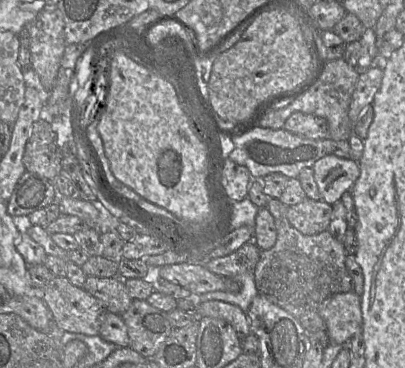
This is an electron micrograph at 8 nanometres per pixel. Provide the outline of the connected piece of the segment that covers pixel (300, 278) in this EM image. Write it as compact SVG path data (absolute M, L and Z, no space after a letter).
M269 198L266 208L275 220L277 239L273 247L261 250L260 259L254 268L257 292L293 315L307 333L315 333L320 344L325 348L330 342L326 325L320 317L318 309L330 295L353 291L353 281L345 266L347 251L343 242L336 240L328 230L313 235L305 235L294 228L287 218L288 206L282 203L279 198Z

